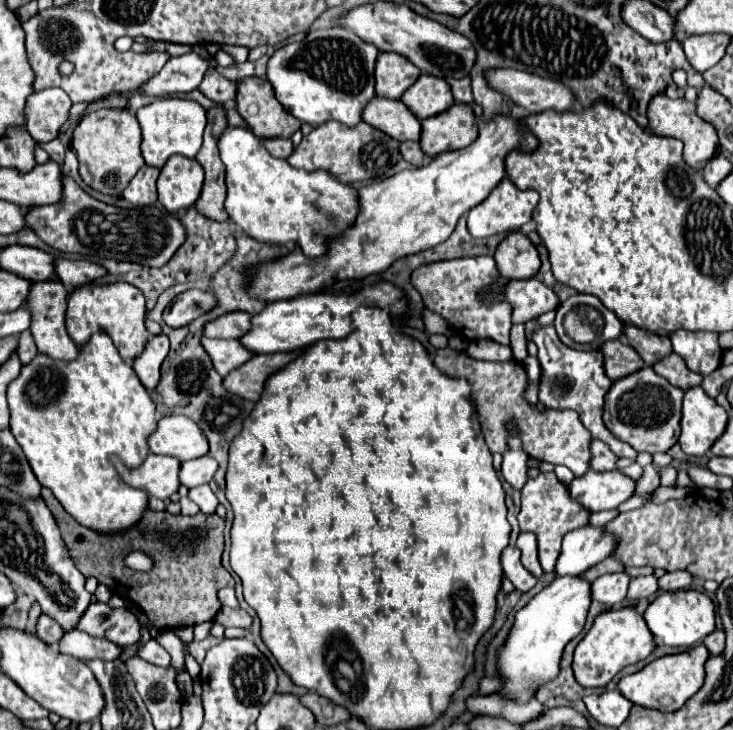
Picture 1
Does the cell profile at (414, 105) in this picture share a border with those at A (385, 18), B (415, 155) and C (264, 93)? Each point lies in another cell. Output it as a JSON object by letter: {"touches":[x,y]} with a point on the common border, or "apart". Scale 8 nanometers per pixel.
{"A":{"touches":[435,75]},"B":"apart","C":"apart"}

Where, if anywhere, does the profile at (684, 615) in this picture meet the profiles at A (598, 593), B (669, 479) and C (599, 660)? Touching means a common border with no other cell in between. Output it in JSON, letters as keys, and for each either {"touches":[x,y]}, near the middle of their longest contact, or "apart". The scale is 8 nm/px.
{"A":"apart","B":"apart","C":{"touches":[646,624]}}

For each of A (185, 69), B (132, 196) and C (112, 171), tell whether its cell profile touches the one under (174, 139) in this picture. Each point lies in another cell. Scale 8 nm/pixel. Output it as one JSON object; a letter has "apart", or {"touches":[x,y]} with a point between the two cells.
{"A":{"touches":[169,95]},"B":{"touches":[152,165]},"C":{"touches":[140,138]}}

